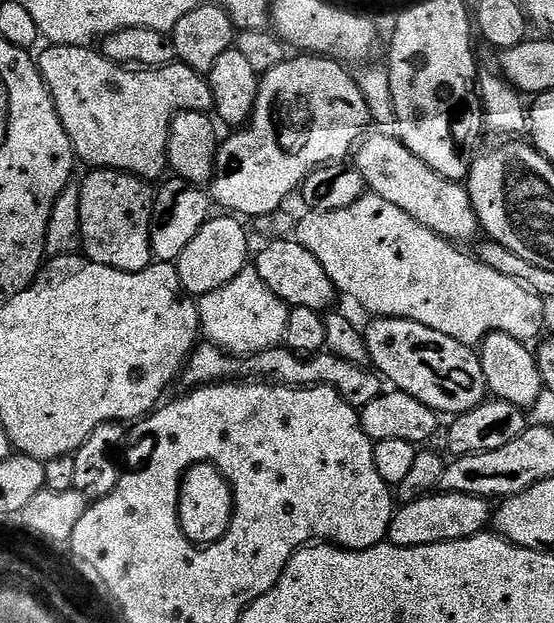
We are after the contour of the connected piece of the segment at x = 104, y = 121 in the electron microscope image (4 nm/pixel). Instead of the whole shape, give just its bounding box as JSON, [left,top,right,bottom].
[38,44,212,180]

